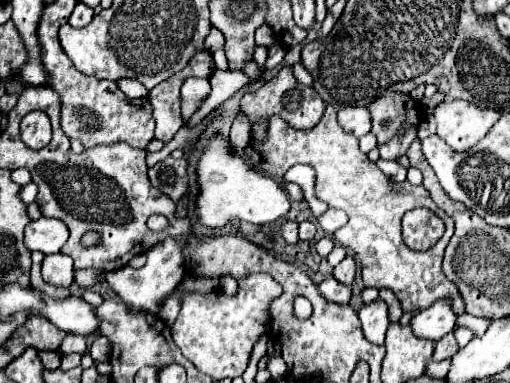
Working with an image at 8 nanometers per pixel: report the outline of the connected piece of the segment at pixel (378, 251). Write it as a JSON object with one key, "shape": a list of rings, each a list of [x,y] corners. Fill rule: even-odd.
{"shape":[[[326,105],[324,117],[312,131],[292,129],[288,123],[284,123],[284,119],[272,117],[268,123],[268,139],[262,143],[250,141],[250,145],[244,149],[244,155],[252,159],[252,165],[260,173],[274,179],[282,177],[296,163],[308,163],[316,169],[316,197],[334,209],[342,209],[348,215],[348,223],[334,233],[334,239],[344,247],[354,247],[362,263],[362,279],[366,287],[388,287],[396,293],[404,311],[428,309],[436,299],[442,297],[452,299],[452,307],[456,313],[464,311],[462,295],[442,273],[442,255],[454,233],[454,221],[436,207],[436,203],[430,199],[428,191],[422,185],[414,187],[408,181],[390,181],[380,171],[380,167],[358,149],[358,139],[354,135],[348,135],[338,125],[336,107]],[[254,149],[262,153],[262,159],[256,159],[252,155]],[[416,207],[426,207],[434,211],[446,225],[442,239],[438,239],[438,243],[426,251],[412,251],[402,241],[400,221],[406,211]]]}

